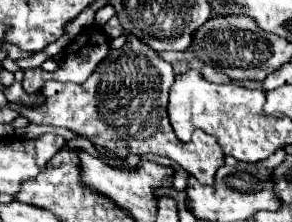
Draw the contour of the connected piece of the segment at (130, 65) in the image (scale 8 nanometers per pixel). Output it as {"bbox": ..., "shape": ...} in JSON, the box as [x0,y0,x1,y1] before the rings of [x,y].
{"bbox":[16,35,224,183],"shape":[[[128,35],[128,41],[130,43],[124,47],[112,49],[86,83],[70,85],[48,81],[40,91],[44,97],[40,107],[28,109],[16,105],[16,111],[34,125],[66,127],[82,137],[88,137],[94,145],[112,151],[120,159],[130,153],[162,155],[176,161],[200,183],[214,181],[216,169],[224,165],[224,153],[216,139],[204,131],[196,131],[190,143],[182,143],[170,127],[166,105],[170,85],[174,83],[172,65],[162,61],[154,49],[132,35]]]}

